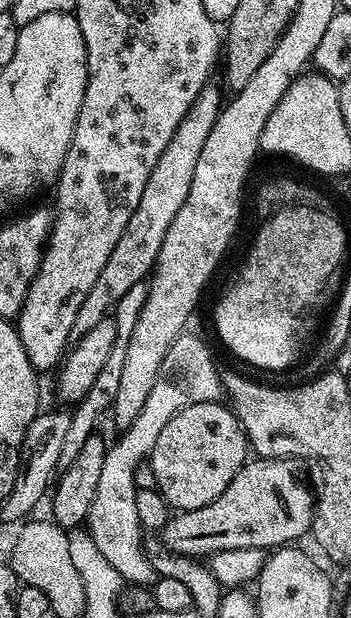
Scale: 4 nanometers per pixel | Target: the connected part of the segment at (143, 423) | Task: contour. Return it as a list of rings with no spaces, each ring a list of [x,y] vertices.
[[[191,332],[180,334],[178,340],[170,344],[166,360],[162,360],[162,368],[158,368],[158,380],[154,380],[154,388],[142,412],[138,412],[130,428],[115,435],[116,443],[108,446],[98,479],[98,492],[94,496],[94,504],[90,504],[86,529],[98,547],[98,552],[110,560],[110,565],[122,575],[125,583],[132,585],[133,582],[136,586],[151,588],[155,586],[158,577],[141,546],[142,527],[135,500],[135,469],[151,455],[154,444],[158,444],[162,428],[166,428],[166,424],[178,412],[182,412],[182,408],[190,408],[190,404],[220,402],[224,397],[222,370],[216,367],[207,344],[195,338]]]

